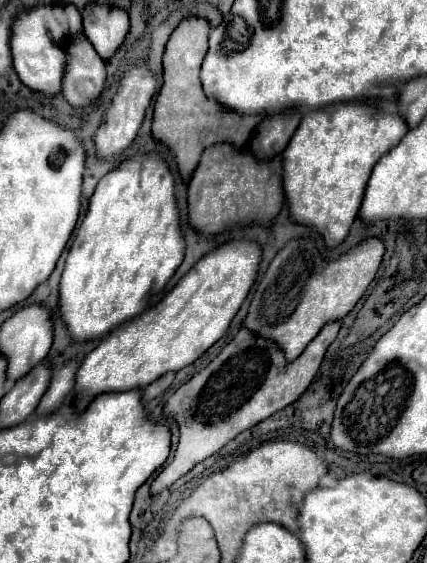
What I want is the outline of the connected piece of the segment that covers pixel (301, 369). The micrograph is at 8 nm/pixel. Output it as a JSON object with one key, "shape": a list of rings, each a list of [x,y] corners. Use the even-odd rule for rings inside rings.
{"shape":[[[340,319],[326,323],[326,327],[322,327],[322,331],[308,343],[302,355],[288,363],[276,341],[264,339],[242,325],[236,337],[218,353],[218,357],[214,357],[208,367],[196,373],[168,399],[164,411],[178,419],[180,439],[174,459],[152,483],[152,493],[160,493],[164,487],[170,487],[176,479],[186,475],[196,463],[214,455],[230,439],[294,403],[318,373],[324,353],[336,339],[340,327]]]}

